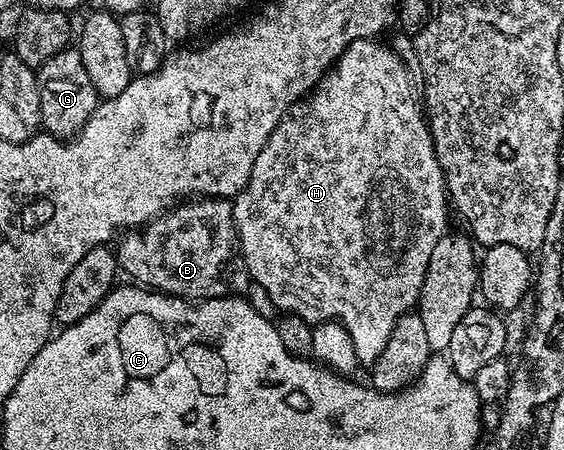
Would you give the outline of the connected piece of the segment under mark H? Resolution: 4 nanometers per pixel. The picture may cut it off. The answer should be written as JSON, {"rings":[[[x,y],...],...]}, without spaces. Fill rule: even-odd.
{"rings":[[[358,39],[355,43],[350,43],[348,49],[344,49],[344,53],[337,61],[335,61],[330,70],[323,75],[322,80],[314,86],[313,91],[305,96],[297,105],[290,108],[286,115],[276,125],[276,129],[272,129],[272,133],[268,137],[268,141],[264,145],[264,149],[260,149],[260,153],[256,157],[256,161],[252,165],[252,173],[247,177],[247,185],[239,195],[233,196],[234,205],[234,224],[238,230],[238,245],[242,249],[242,260],[246,262],[246,271],[250,274],[251,280],[255,284],[258,283],[266,290],[266,295],[279,307],[287,316],[301,320],[305,324],[313,325],[316,323],[339,323],[341,327],[348,333],[351,338],[352,345],[355,349],[355,355],[359,364],[369,365],[376,361],[376,357],[380,355],[380,349],[384,349],[384,345],[388,343],[388,337],[392,335],[392,329],[396,325],[396,321],[402,315],[407,314],[417,304],[418,294],[424,285],[424,277],[428,269],[428,257],[432,257],[432,249],[436,249],[436,241],[440,241],[442,236],[447,234],[446,227],[446,207],[448,211],[448,196],[446,193],[446,179],[442,175],[442,165],[439,159],[434,156],[434,142],[430,140],[430,129],[428,121],[424,116],[423,108],[420,106],[419,100],[416,98],[416,91],[410,88],[410,77],[406,73],[404,61],[389,47],[384,47],[374,39]]]}

